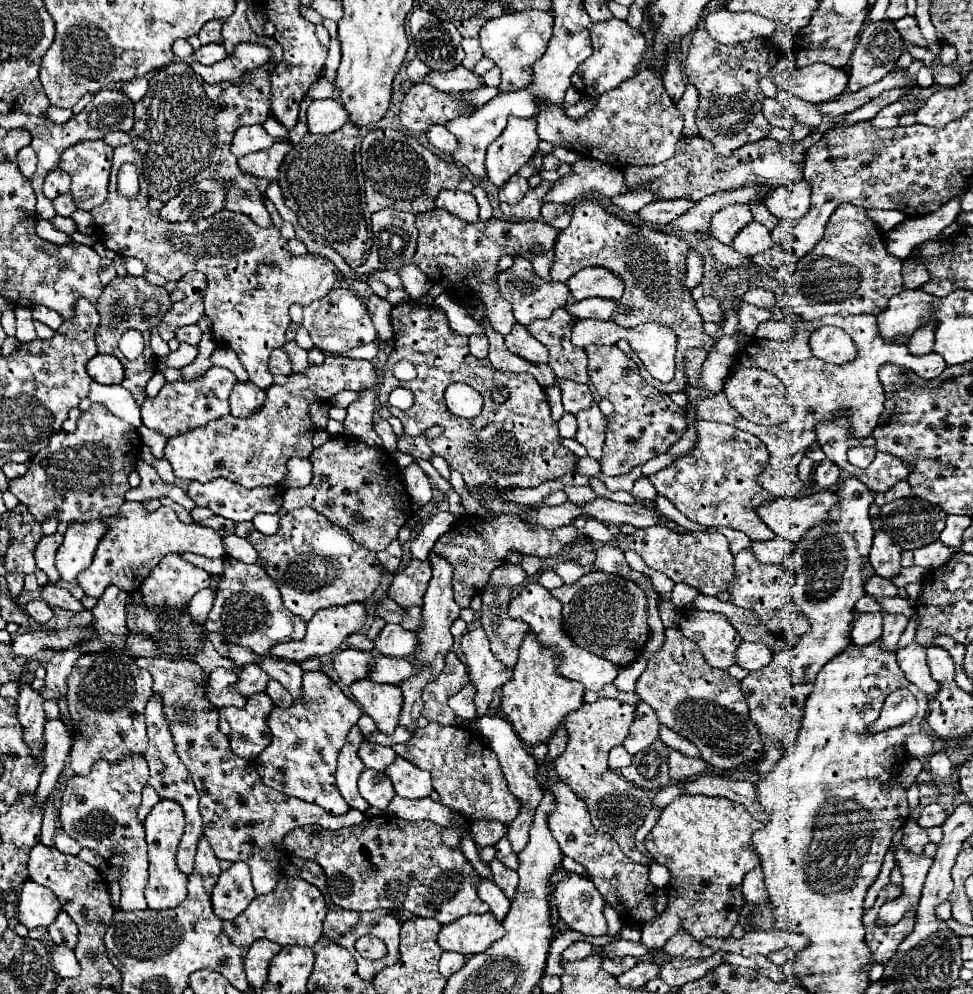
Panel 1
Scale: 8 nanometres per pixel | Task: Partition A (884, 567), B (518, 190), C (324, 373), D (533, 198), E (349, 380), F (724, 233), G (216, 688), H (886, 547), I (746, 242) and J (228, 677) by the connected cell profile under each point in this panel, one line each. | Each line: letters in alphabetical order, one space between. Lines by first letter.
A H
B
C E
D
F
G J
I

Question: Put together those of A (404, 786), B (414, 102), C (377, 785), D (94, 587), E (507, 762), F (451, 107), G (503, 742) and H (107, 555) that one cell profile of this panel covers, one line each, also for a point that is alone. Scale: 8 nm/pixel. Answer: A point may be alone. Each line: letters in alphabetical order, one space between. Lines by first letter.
A
B F
C
D H
E G

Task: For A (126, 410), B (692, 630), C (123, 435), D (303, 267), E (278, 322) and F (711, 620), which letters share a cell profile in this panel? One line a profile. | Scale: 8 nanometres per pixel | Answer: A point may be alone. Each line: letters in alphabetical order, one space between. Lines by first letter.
A
B F
C
D E

